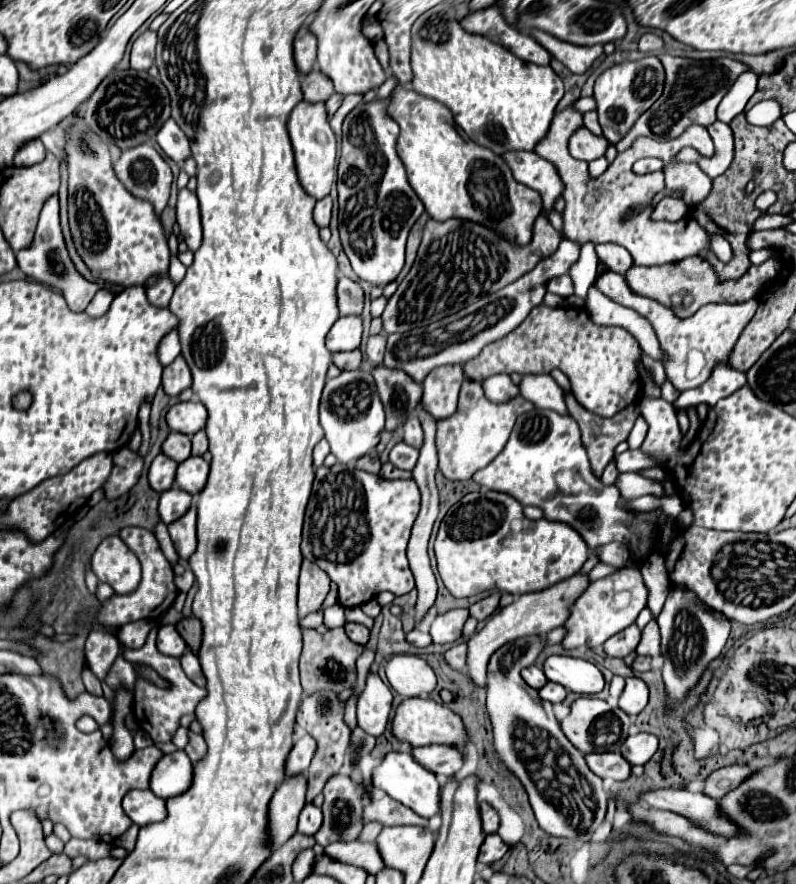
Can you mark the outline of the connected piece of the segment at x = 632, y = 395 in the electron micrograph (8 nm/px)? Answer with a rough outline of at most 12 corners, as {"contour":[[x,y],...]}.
{"contour":[[535,306],[463,370],[569,378],[611,418],[639,400],[641,350],[585,308]]}

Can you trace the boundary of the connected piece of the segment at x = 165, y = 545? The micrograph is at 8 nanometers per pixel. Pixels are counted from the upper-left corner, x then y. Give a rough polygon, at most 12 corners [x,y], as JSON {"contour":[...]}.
{"contour":[[157,522],[153,532],[163,554],[177,564],[177,552],[169,538],[167,526]]}

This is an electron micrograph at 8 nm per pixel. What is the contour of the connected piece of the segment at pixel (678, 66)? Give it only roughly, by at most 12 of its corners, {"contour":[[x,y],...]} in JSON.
{"contour":[[657,56],[661,98],[617,142],[677,138],[717,120],[747,64]]}

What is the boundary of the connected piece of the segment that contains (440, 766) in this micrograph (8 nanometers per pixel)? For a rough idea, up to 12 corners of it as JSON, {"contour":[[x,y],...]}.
{"contour":[[453,746],[413,748],[435,776],[453,776],[463,756]]}

